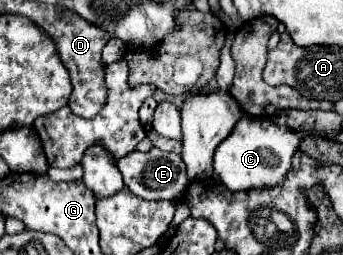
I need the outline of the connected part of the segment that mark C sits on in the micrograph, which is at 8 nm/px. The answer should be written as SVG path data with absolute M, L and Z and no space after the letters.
M243 116L229 138L221 142L215 150L213 158L213 172L215 178L221 180L229 190L251 190L261 186L275 186L281 182L285 172L291 166L291 156L299 148L299 142L307 134L293 132L289 128L277 126L271 118L257 118L257 116Z

